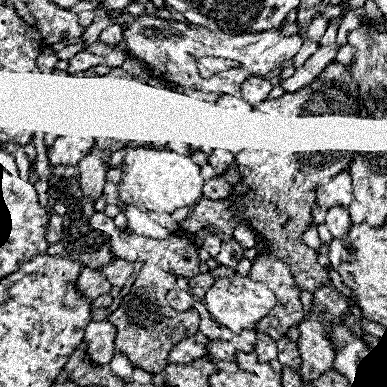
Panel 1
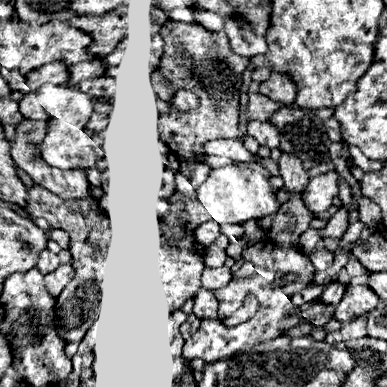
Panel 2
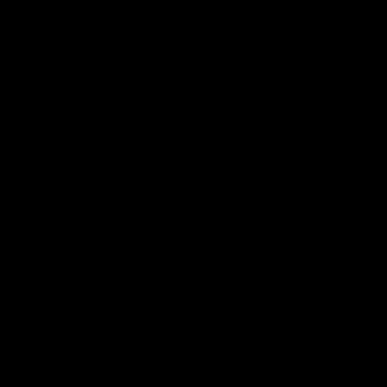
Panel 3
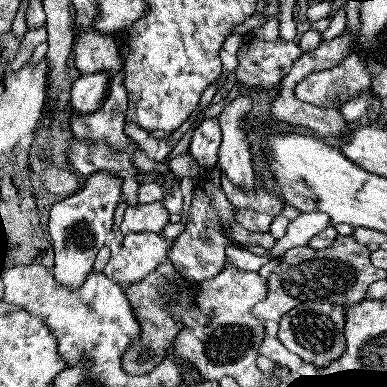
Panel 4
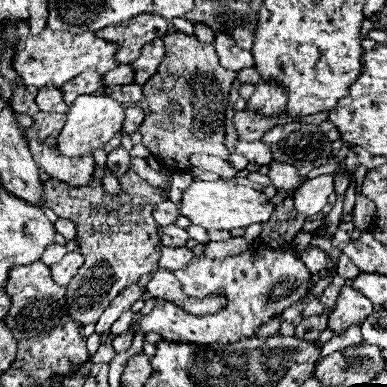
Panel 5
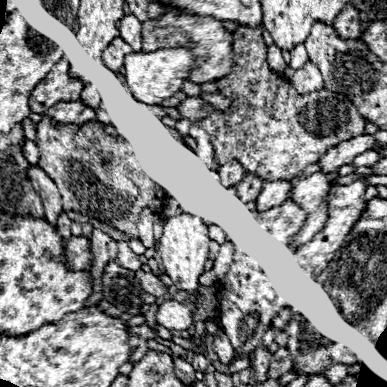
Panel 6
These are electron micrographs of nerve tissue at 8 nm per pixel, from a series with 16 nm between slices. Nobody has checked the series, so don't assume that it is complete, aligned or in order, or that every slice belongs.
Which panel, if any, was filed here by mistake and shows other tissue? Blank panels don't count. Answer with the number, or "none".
4

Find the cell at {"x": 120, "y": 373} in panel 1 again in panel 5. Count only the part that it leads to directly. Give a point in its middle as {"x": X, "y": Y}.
{"x": 203, "y": 32}

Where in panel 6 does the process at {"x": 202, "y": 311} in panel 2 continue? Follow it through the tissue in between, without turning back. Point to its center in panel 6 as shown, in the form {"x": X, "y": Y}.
{"x": 311, "y": 192}

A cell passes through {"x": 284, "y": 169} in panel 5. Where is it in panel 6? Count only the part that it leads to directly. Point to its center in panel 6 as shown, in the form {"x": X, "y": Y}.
{"x": 153, "y": 285}

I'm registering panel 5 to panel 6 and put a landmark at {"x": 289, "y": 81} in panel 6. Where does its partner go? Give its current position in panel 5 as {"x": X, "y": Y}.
{"x": 78, "y": 247}

